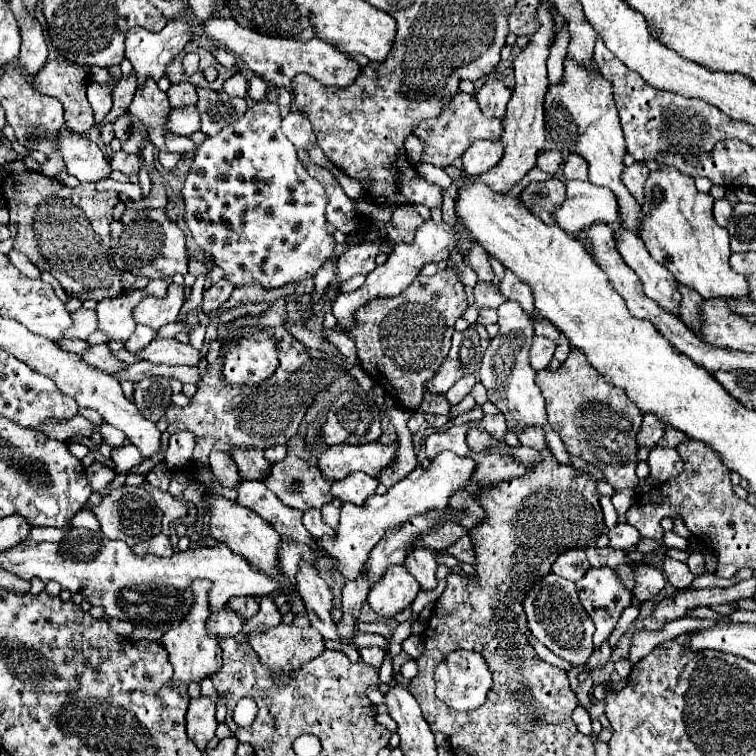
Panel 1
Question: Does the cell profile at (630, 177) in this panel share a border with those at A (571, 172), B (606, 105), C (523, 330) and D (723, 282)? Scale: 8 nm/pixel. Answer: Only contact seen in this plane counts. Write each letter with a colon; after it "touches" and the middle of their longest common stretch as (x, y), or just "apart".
A: apart
B: touches (627, 188)
C: apart
D: touches (643, 188)

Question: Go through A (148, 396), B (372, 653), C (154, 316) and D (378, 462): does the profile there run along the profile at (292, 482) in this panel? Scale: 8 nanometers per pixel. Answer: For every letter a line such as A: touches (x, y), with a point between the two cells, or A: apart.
A: apart
B: apart
C: apart
D: touches (321, 473)

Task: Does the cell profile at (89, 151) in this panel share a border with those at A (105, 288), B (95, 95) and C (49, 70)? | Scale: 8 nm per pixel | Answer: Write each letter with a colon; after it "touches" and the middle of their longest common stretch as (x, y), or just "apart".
A: touches (87, 181)
B: apart
C: touches (76, 131)

